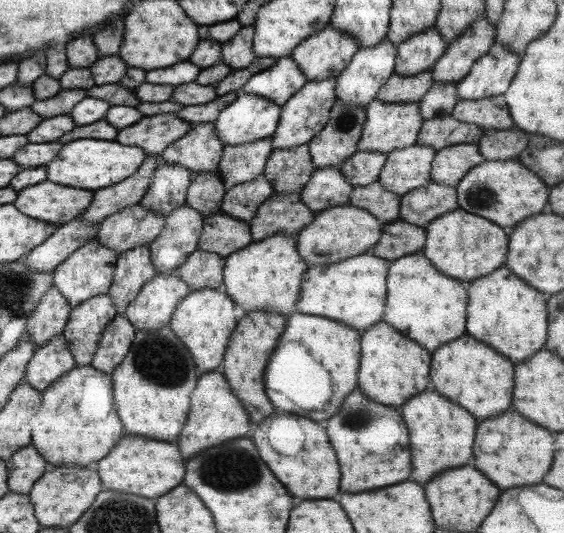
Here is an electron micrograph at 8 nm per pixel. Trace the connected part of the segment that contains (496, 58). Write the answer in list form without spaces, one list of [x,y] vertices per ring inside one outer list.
[[[494,43],[486,54],[472,63],[472,67],[465,77],[456,83],[456,96],[458,100],[478,100],[488,97],[503,95],[510,81],[516,74],[518,62],[521,59],[510,49],[502,47],[500,43]]]

